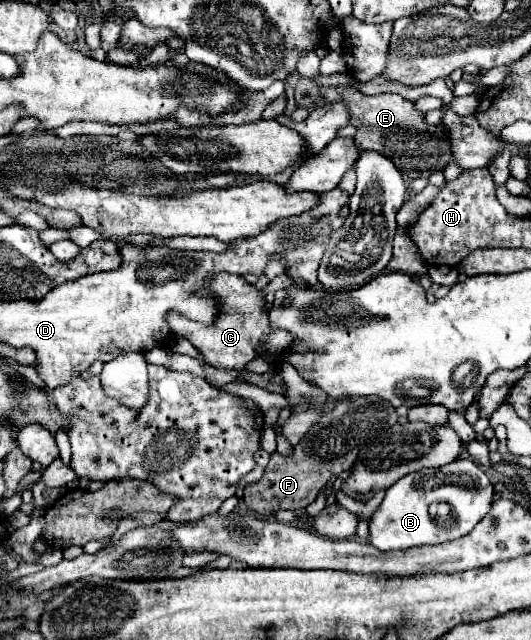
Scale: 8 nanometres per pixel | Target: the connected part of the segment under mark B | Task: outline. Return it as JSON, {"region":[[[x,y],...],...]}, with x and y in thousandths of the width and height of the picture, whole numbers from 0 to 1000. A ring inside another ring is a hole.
{"region":[[[866,714],[832,730],[768,739],[727,767],[723,783],[701,805],[697,848],[716,861],[750,861],[866,842],[923,798],[927,770],[919,742],[889,717]]]}

